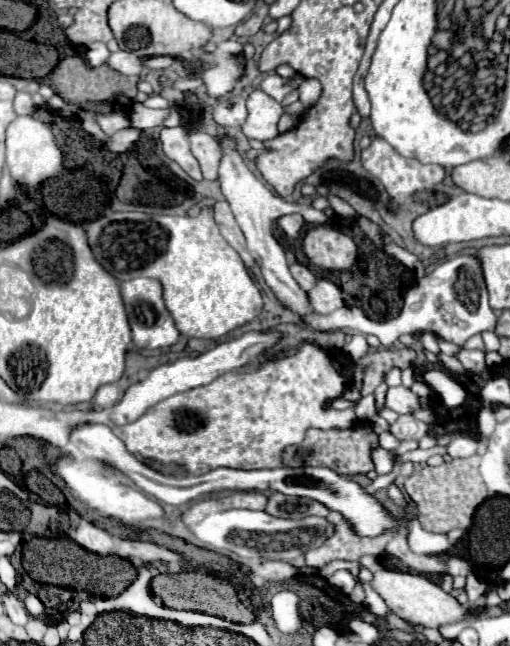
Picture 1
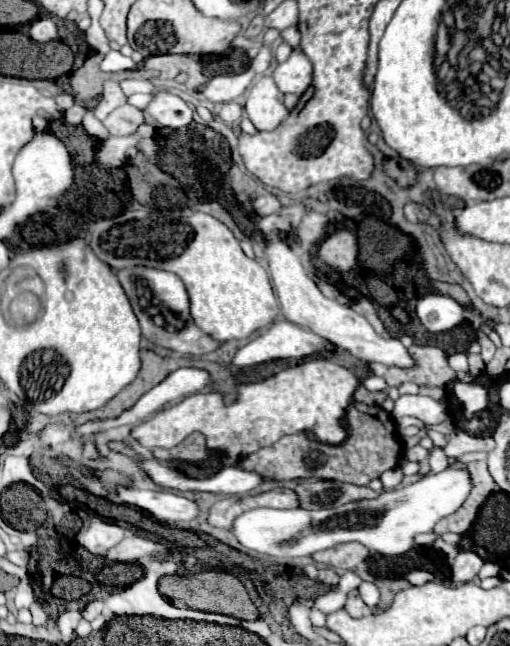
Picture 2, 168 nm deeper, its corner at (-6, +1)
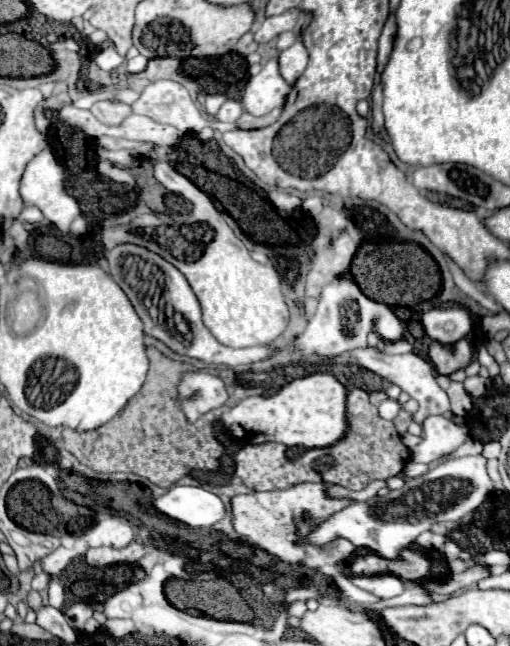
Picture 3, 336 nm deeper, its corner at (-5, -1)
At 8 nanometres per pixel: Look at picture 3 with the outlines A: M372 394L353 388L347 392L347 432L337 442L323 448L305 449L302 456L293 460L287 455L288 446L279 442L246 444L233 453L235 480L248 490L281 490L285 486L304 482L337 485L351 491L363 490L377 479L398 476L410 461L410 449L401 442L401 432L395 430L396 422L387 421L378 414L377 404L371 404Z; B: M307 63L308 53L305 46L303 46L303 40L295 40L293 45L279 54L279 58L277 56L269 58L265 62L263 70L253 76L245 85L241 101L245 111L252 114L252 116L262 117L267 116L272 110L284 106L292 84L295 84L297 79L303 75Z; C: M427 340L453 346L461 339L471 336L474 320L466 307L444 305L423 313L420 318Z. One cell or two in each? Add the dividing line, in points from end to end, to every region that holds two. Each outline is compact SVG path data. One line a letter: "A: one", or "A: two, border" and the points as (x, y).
A: one
B: two, border (278, 58), (279, 73), (291, 85)
C: one

